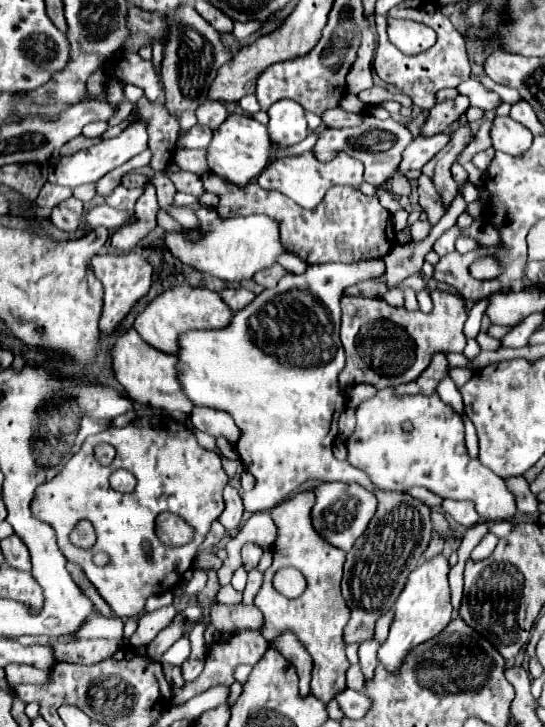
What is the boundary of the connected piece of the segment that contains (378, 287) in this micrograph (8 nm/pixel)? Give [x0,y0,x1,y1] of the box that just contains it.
[345,280,387,296]

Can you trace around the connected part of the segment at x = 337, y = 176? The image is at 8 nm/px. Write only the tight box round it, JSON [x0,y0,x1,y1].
[257,150,365,208]

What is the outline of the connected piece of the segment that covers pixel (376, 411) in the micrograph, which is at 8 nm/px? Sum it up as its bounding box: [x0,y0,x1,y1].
[347,388,517,522]

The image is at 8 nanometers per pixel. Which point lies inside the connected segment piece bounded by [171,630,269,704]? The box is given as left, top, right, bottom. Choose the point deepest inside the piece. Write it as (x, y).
(246, 647)

